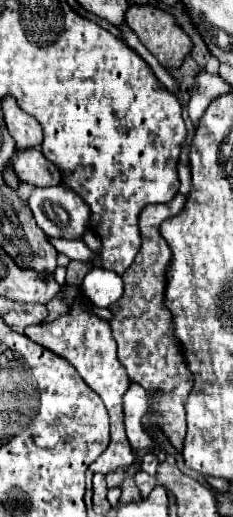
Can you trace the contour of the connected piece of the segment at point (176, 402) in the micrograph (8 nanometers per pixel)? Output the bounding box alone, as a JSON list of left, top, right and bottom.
[109,194,193,450]

